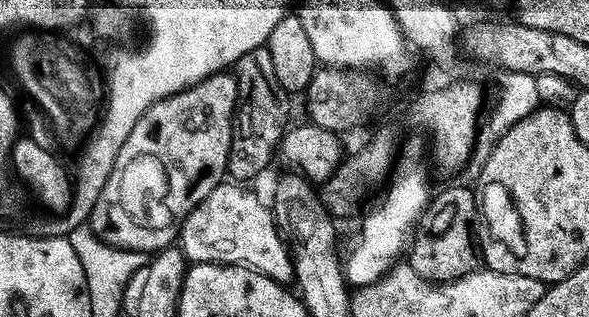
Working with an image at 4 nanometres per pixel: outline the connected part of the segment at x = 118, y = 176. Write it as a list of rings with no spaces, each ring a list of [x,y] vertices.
[[[225,70],[213,72],[206,79],[188,85],[171,97],[170,104],[168,100],[157,100],[150,109],[151,115],[166,115],[168,106],[172,104],[176,117],[172,124],[167,124],[164,120],[151,120],[151,115],[146,114],[134,130],[130,130],[124,151],[118,154],[114,170],[110,178],[106,178],[106,186],[102,186],[102,194],[98,194],[98,202],[94,202],[90,217],[92,232],[102,238],[102,242],[115,248],[128,248],[132,252],[155,254],[161,248],[169,247],[179,237],[184,219],[225,179],[237,98],[235,75]]]

